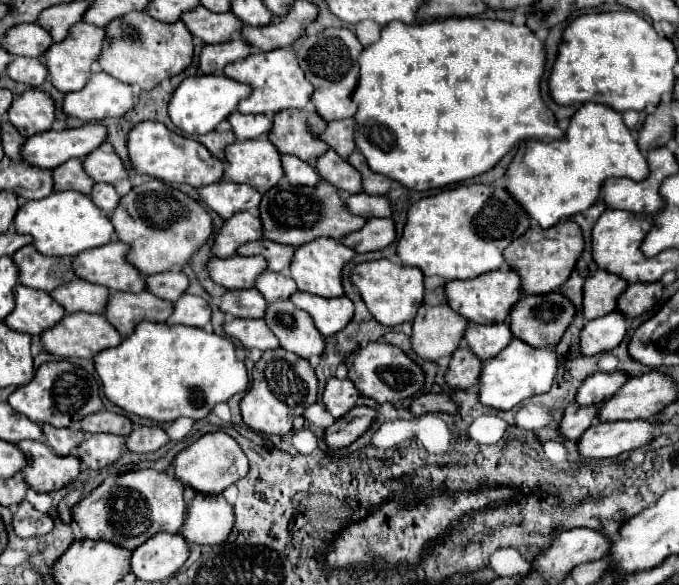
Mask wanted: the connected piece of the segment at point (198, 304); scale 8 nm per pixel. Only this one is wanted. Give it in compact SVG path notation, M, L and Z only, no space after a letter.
M182 295L176 303L174 303L174 313L168 319L168 325L190 325L190 327L204 327L210 323L212 317L212 309L210 305L198 297L198 295Z

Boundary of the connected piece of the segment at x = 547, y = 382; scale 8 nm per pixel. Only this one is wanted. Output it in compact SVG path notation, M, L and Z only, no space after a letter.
M512 339L506 349L502 349L496 357L492 357L484 363L482 375L480 375L482 387L478 389L480 401L486 407L504 409L504 411L512 409L514 405L518 405L520 401L528 399L532 395L548 393L548 389L554 383L556 369L558 369L558 361L556 361L554 347L534 349L534 347L530 347L528 343L524 343L520 339Z

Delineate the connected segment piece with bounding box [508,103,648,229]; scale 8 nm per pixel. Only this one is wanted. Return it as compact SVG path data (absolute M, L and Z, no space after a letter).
M584 103L574 113L566 139L522 143L508 167L508 177L512 197L520 201L542 229L548 229L592 207L600 197L600 185L604 185L608 177L630 177L634 181L648 177L648 161L620 113L612 113L606 105Z

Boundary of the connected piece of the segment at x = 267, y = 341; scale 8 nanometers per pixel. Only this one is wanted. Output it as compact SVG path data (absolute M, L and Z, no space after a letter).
M234 319L232 323L224 323L224 331L238 339L246 349L276 349L280 343L276 337L272 337L272 331L268 329L264 319Z

